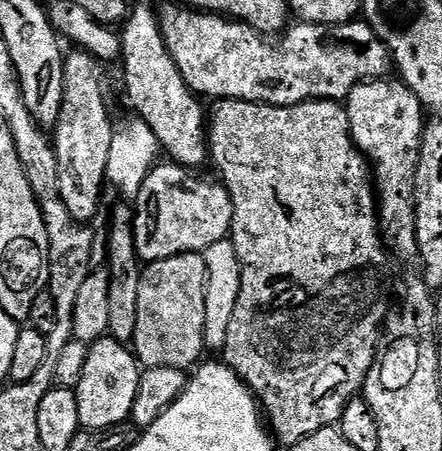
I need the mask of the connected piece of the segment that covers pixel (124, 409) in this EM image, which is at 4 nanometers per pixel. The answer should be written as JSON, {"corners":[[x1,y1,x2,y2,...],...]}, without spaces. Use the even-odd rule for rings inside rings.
{"corners":[[105,335,99,341,93,341,88,345,86,355,86,367,82,367,80,381,74,390,78,403,78,419,81,430,109,429,112,425,125,424,131,418,134,399,138,395,142,366,133,350,125,342,117,341,111,335]]}

